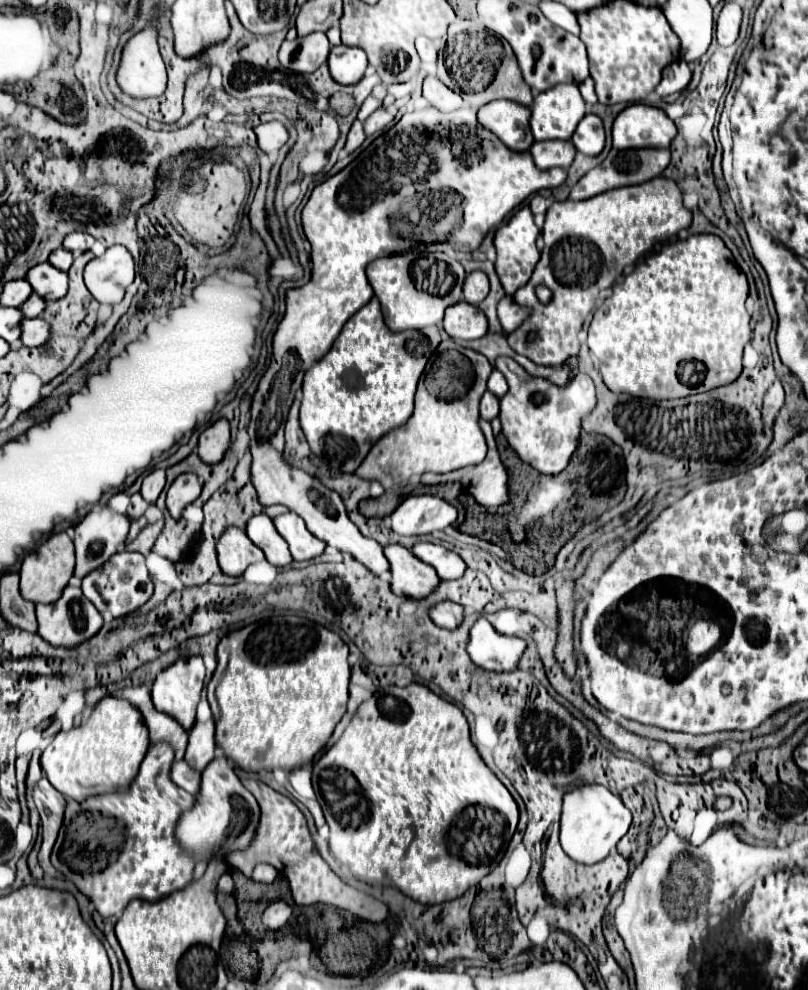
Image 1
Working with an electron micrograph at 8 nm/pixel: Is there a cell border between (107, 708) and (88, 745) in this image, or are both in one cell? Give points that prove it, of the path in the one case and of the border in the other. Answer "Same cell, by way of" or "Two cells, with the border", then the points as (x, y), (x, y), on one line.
Same cell, by way of (94, 727)

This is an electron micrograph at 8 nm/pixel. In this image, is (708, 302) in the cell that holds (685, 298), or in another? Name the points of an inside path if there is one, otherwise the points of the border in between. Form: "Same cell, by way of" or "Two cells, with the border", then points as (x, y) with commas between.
Same cell, by way of (696, 300)

